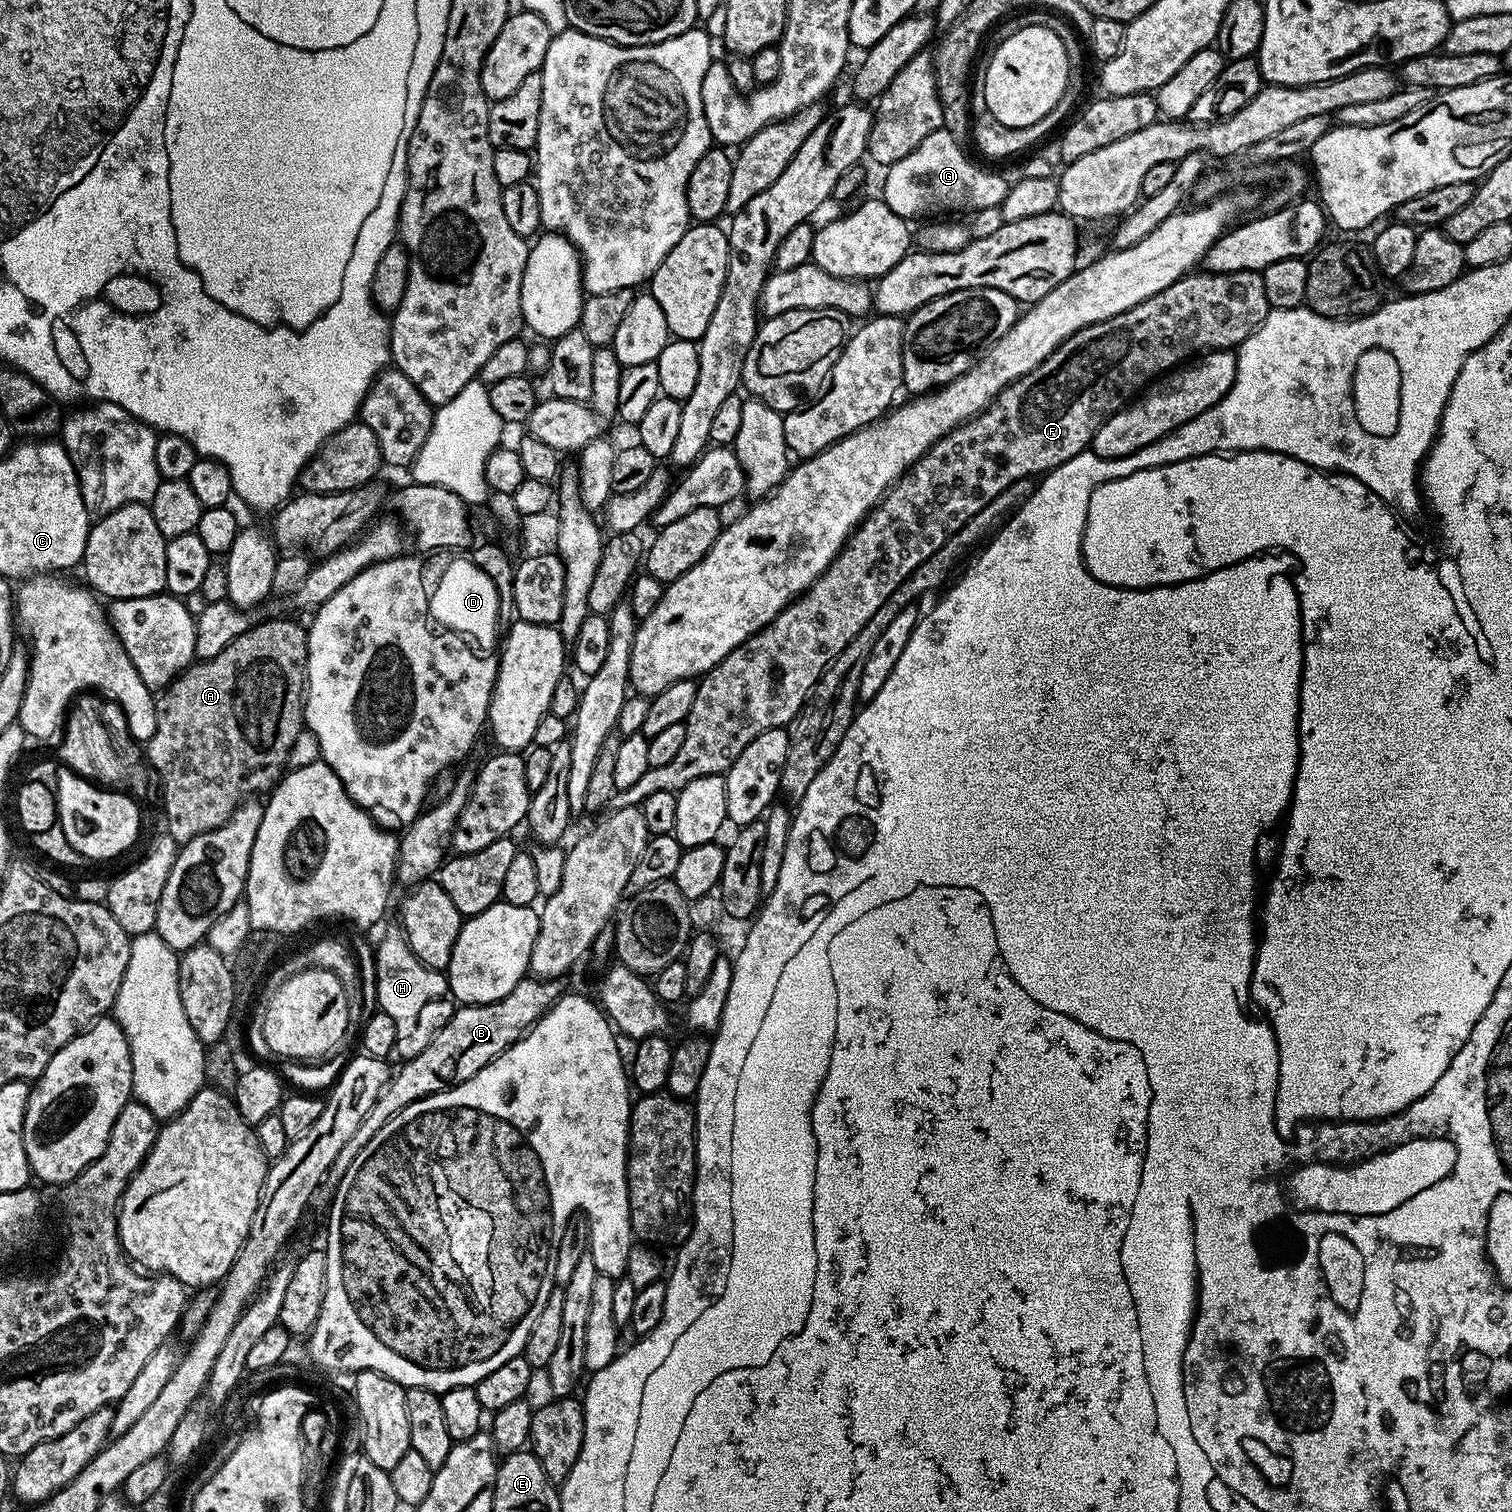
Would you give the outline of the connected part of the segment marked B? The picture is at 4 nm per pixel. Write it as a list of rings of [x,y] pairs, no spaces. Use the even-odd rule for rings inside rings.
[[[525,978],[518,982],[518,986],[514,986],[514,990],[510,990],[506,998],[489,1004],[466,1004],[457,1007],[450,1022],[446,1022],[446,1026],[442,1026],[442,1030],[434,1034],[430,1046],[426,1046],[422,1054],[404,1060],[401,1068],[397,1072],[395,1069],[394,1075],[380,1089],[374,1106],[370,1108],[370,1114],[362,1118],[362,1126],[358,1126],[358,1130],[354,1130],[354,1135],[350,1137],[350,1142],[346,1142],[342,1150],[338,1150],[338,1158],[334,1158],[330,1170],[324,1176],[323,1191],[328,1191],[328,1194],[335,1193],[346,1170],[350,1170],[350,1162],[354,1162],[356,1155],[362,1151],[362,1146],[366,1146],[366,1142],[370,1142],[370,1138],[374,1138],[374,1134],[378,1134],[378,1130],[382,1130],[382,1126],[390,1122],[390,1118],[394,1118],[403,1108],[424,1096],[445,1092],[447,1088],[474,1078],[478,1070],[482,1070],[515,1040],[527,1034],[560,999],[560,984],[559,979]]]

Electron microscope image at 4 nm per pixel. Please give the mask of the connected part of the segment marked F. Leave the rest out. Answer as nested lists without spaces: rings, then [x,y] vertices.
[[[1200,270],[1195,274],[1181,276],[1173,284],[1166,286],[1166,290],[1146,298],[1138,306],[1134,306],[1122,314],[1114,314],[1114,318],[1106,318],[1102,322],[1086,326],[1075,332],[1070,338],[1066,338],[1066,342],[1057,346],[1038,367],[1027,372],[1022,378],[1018,378],[1013,384],[1007,384],[984,411],[979,412],[977,416],[972,417],[964,424],[959,424],[954,430],[947,432],[938,443],[932,445],[924,455],[917,458],[916,463],[884,493],[883,500],[857,524],[856,529],[852,531],[852,535],[849,536],[844,547],[840,549],[840,553],[830,562],[827,570],[806,591],[800,593],[787,608],[783,608],[761,632],[753,632],[733,652],[726,654],[726,658],[722,662],[718,662],[718,666],[714,666],[709,672],[705,672],[703,676],[699,677],[696,693],[694,694],[694,706],[690,706],[690,714],[686,721],[686,738],[682,745],[682,751],[667,766],[648,767],[646,774],[642,774],[642,778],[638,778],[638,782],[634,782],[634,786],[619,789],[615,798],[612,799],[611,807],[613,809],[635,808],[643,804],[646,798],[650,798],[650,794],[658,794],[658,790],[677,793],[690,782],[694,782],[694,778],[727,773],[728,767],[736,761],[738,754],[742,754],[742,750],[746,750],[746,746],[750,746],[750,742],[754,742],[754,738],[758,738],[758,734],[775,728],[787,729],[789,722],[800,712],[809,696],[812,695],[816,683],[820,680],[820,675],[835,662],[838,654],[842,654],[842,650],[846,650],[846,646],[850,646],[850,638],[854,638],[854,634],[858,634],[858,630],[868,628],[871,625],[871,620],[875,616],[879,617],[881,615],[882,602],[886,602],[886,598],[890,598],[890,594],[894,594],[894,590],[898,590],[898,586],[902,586],[902,582],[906,582],[906,578],[910,578],[910,574],[914,570],[918,570],[918,566],[922,566],[922,562],[926,562],[926,558],[930,558],[930,554],[934,554],[934,550],[938,550],[938,546],[942,546],[942,542],[949,540],[964,523],[970,518],[974,518],[974,514],[978,514],[978,510],[982,510],[982,506],[986,506],[991,500],[998,498],[998,494],[1002,494],[1002,490],[1006,490],[1006,486],[1010,486],[1010,482],[1018,482],[1018,478],[1026,478],[1027,476],[1036,478],[1041,474],[1051,472],[1053,468],[1070,462],[1070,458],[1074,458],[1091,445],[1096,431],[1114,413],[1125,407],[1141,389],[1151,384],[1153,380],[1163,376],[1165,372],[1185,363],[1197,354],[1203,354],[1209,350],[1235,349],[1264,321],[1269,311],[1266,302],[1266,289],[1262,287],[1262,278],[1259,272],[1210,272]]]

